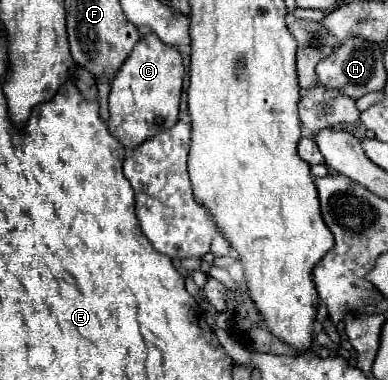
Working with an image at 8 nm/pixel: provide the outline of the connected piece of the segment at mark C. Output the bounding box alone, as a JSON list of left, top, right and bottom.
[109,34,183,148]

